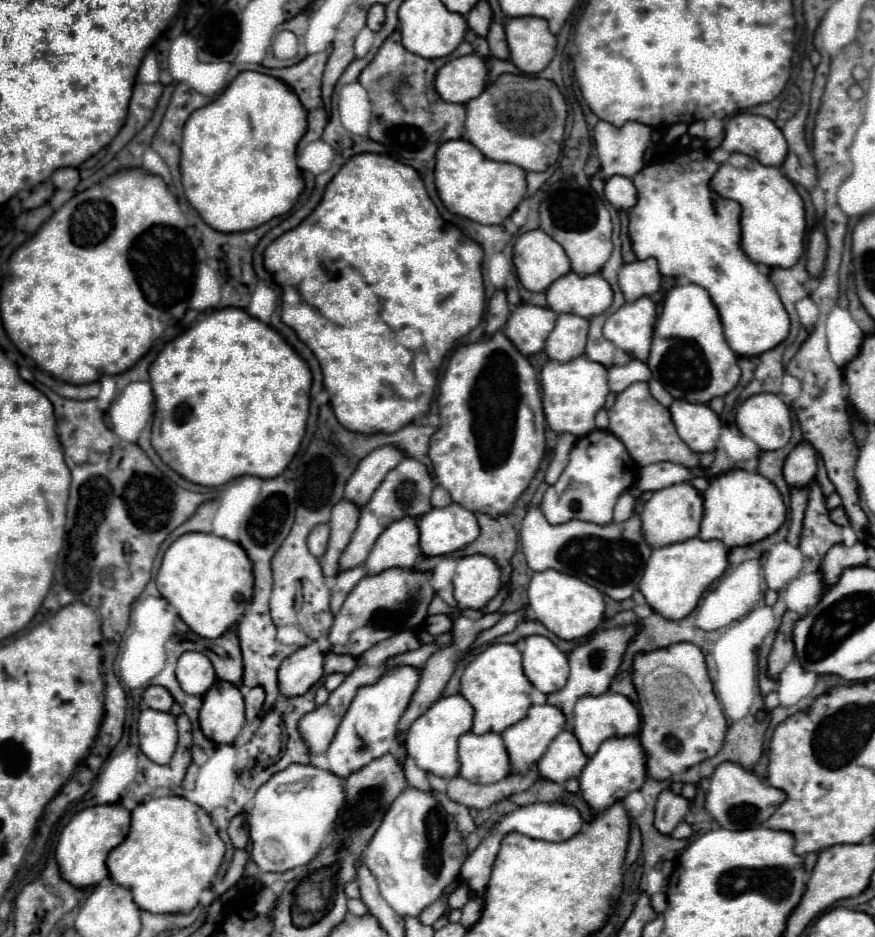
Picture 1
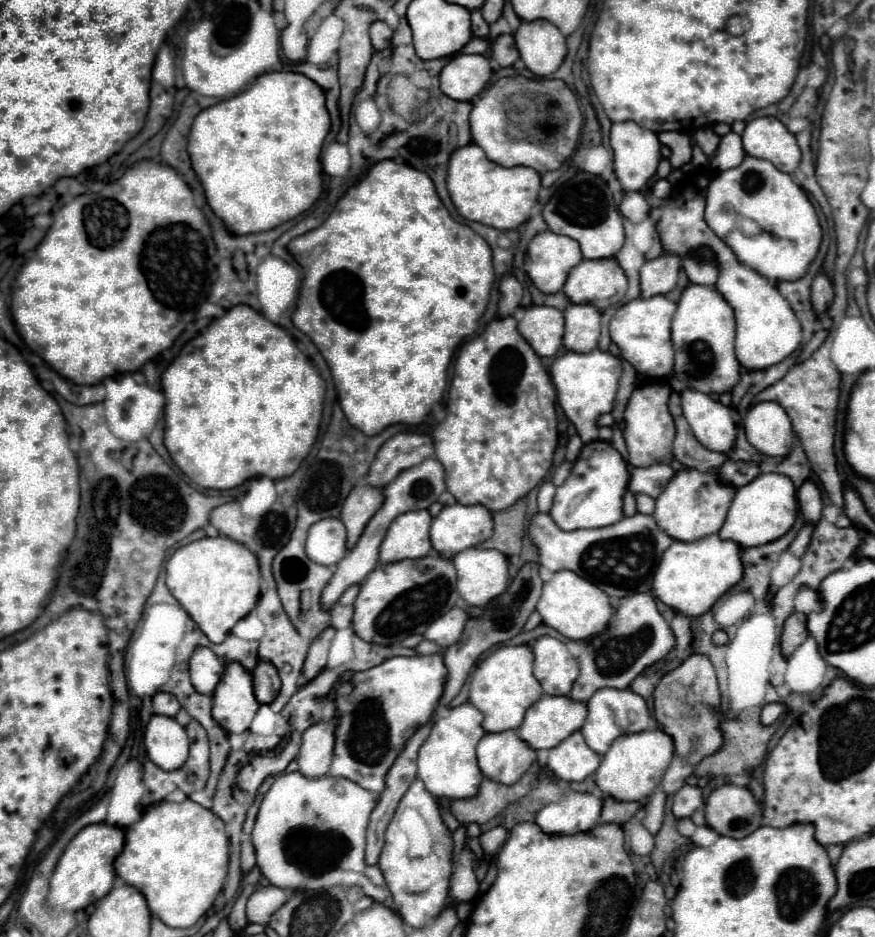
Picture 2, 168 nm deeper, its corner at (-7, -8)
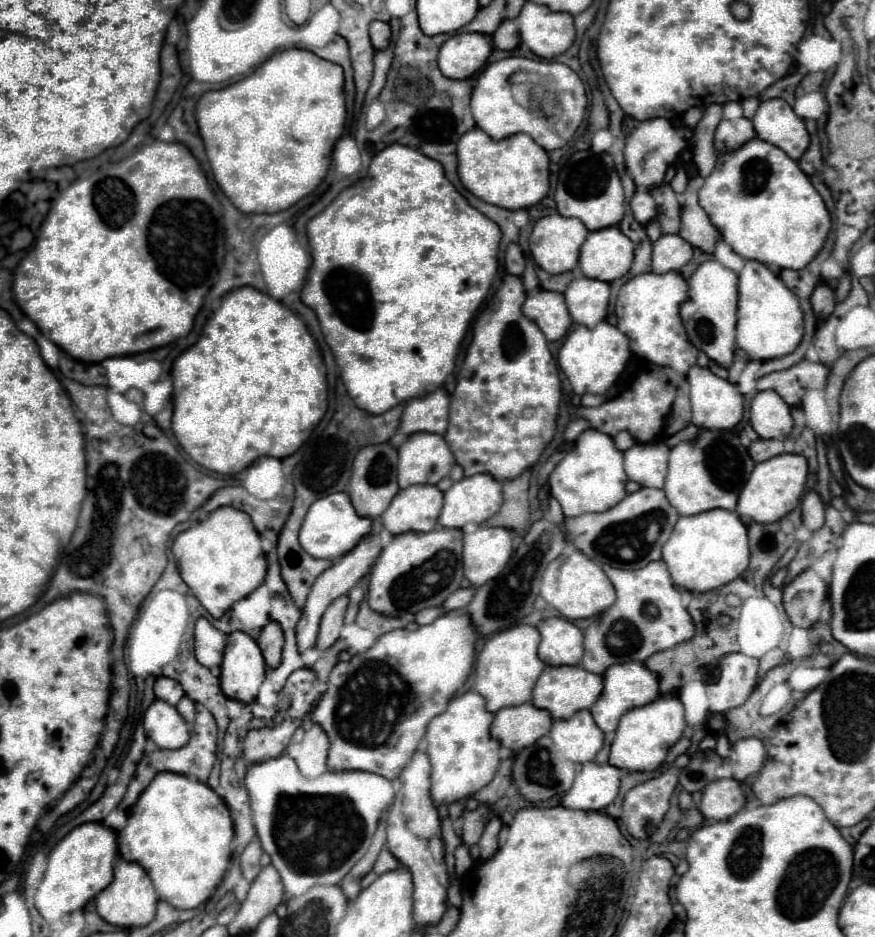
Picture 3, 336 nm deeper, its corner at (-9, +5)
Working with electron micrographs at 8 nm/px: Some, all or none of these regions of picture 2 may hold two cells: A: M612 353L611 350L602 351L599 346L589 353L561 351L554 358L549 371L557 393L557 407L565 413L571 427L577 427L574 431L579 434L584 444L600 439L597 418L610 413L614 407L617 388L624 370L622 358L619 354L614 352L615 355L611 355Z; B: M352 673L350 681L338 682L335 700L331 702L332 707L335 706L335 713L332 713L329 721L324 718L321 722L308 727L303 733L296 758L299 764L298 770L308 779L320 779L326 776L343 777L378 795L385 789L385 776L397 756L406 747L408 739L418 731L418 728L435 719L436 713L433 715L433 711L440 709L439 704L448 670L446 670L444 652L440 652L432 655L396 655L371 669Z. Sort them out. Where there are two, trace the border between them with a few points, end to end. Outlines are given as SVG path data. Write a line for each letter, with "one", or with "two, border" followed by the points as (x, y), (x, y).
A: one
B: two, border (333, 716), (334, 743), (328, 775)

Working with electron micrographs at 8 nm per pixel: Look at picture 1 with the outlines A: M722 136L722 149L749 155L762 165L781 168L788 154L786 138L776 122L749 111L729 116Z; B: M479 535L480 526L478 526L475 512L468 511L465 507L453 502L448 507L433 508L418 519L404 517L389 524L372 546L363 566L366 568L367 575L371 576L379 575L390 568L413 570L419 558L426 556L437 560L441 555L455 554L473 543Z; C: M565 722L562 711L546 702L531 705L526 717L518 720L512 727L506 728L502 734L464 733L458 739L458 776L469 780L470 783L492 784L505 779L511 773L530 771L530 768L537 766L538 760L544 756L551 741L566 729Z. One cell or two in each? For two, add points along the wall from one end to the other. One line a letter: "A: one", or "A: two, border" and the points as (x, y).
A: one
B: two, border (418, 519), (416, 522), (418, 544), (423, 555)
C: two, border (501, 734), (507, 753), (511, 772)

